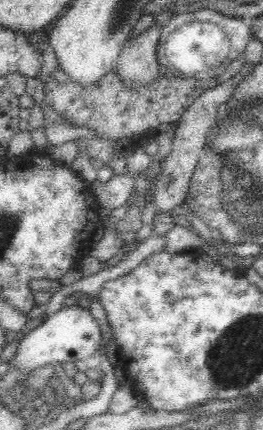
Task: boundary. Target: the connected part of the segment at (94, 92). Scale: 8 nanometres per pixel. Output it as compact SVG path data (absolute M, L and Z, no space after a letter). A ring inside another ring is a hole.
M57 67L46 81L44 103L74 123L74 126L94 129L99 139L119 141L133 136L142 136L143 140L149 140L160 124L176 125L184 111L202 93L216 86L215 78L198 81L196 78L174 76L168 71L162 77L158 76L153 81L154 85L140 87L131 93L130 90L125 89L125 85L118 78L113 67L106 76L94 82L94 85L86 85L86 87L68 80L66 73Z

